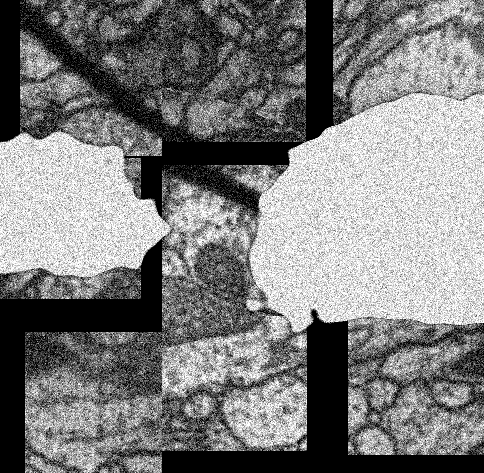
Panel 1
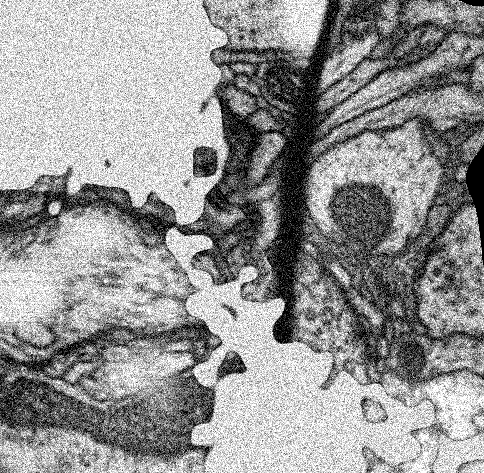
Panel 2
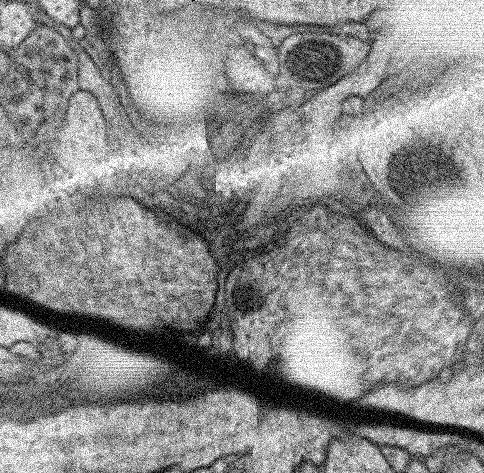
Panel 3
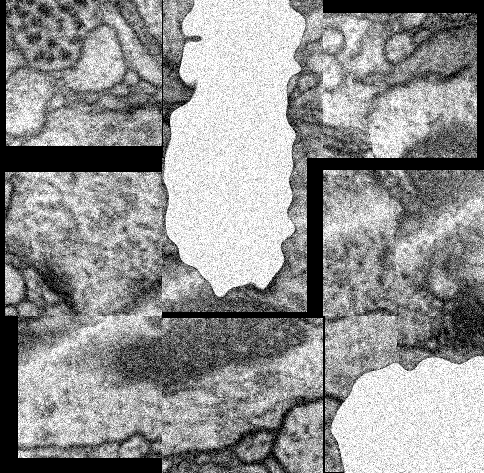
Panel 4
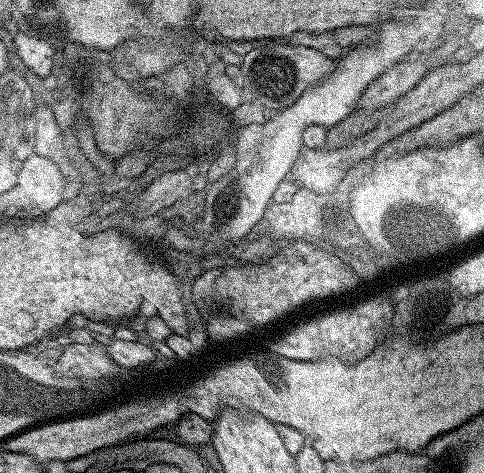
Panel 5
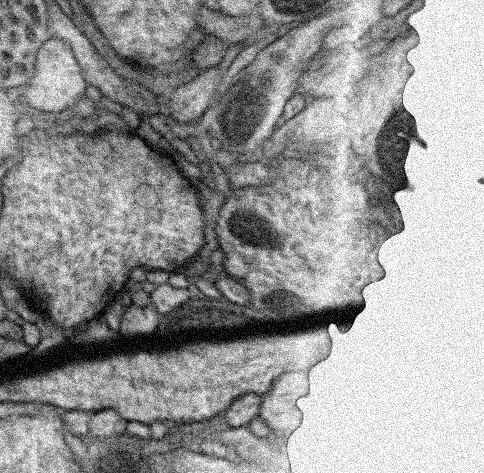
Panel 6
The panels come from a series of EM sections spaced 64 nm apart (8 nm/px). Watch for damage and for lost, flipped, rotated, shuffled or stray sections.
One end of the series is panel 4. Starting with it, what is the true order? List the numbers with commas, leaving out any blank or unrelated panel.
4, 6, 3, 5, 2, 1

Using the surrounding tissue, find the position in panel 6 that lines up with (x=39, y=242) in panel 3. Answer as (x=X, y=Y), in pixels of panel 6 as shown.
(x=39, y=171)

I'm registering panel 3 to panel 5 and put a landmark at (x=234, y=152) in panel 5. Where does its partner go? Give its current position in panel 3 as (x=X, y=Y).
(x=271, y=139)

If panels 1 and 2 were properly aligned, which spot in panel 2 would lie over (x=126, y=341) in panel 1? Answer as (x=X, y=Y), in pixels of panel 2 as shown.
(x=118, y=404)

